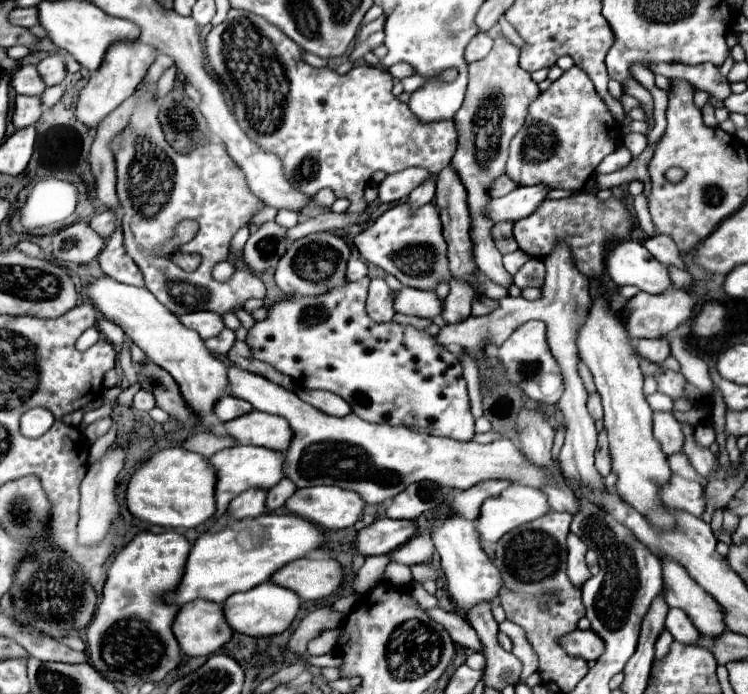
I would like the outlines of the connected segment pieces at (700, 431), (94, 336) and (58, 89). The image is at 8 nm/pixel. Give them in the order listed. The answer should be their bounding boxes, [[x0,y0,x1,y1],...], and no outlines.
[[694,425,716,447],[76,327,100,349],[42,85,64,109]]

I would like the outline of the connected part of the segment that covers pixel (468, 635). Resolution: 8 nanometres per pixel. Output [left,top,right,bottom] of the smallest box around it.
[426,607,484,653]

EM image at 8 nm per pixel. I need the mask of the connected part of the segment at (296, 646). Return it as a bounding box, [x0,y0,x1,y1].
[288,607,342,655]

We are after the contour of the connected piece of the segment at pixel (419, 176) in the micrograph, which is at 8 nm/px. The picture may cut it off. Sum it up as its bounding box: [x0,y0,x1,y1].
[378,167,432,203]

